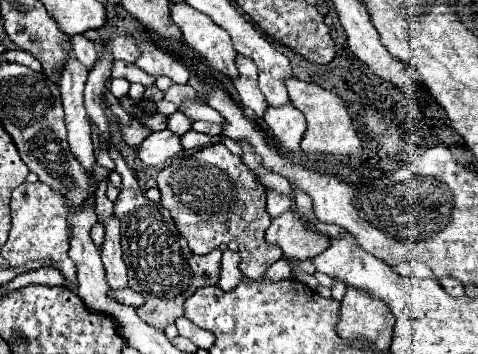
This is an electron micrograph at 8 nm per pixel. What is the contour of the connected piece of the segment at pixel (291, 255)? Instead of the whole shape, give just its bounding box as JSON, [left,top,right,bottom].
[265,212,329,260]

